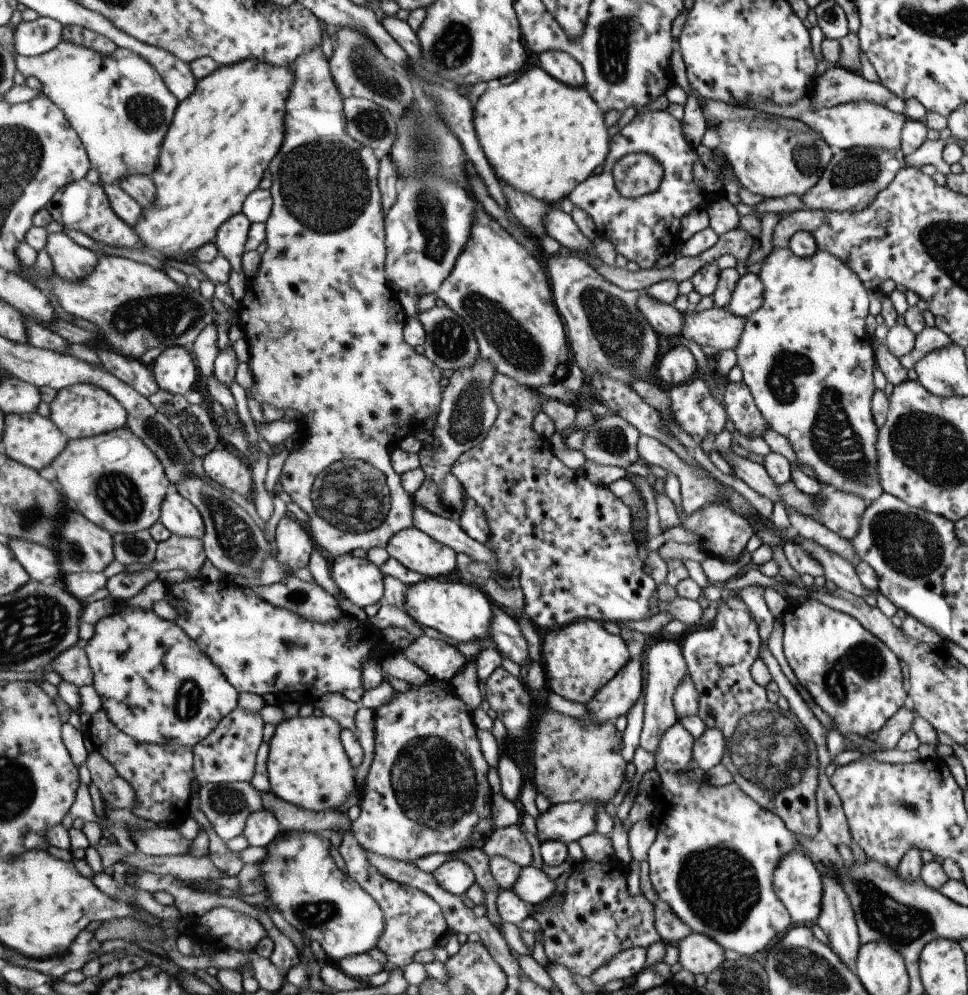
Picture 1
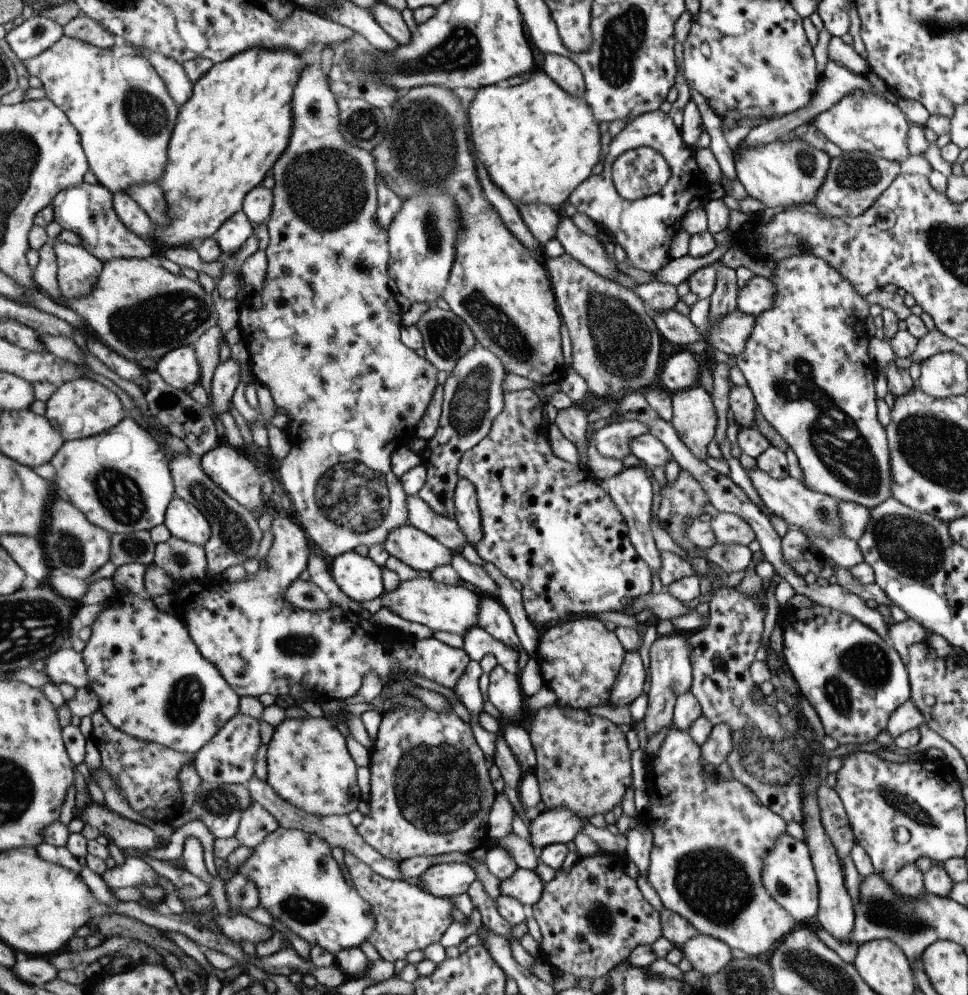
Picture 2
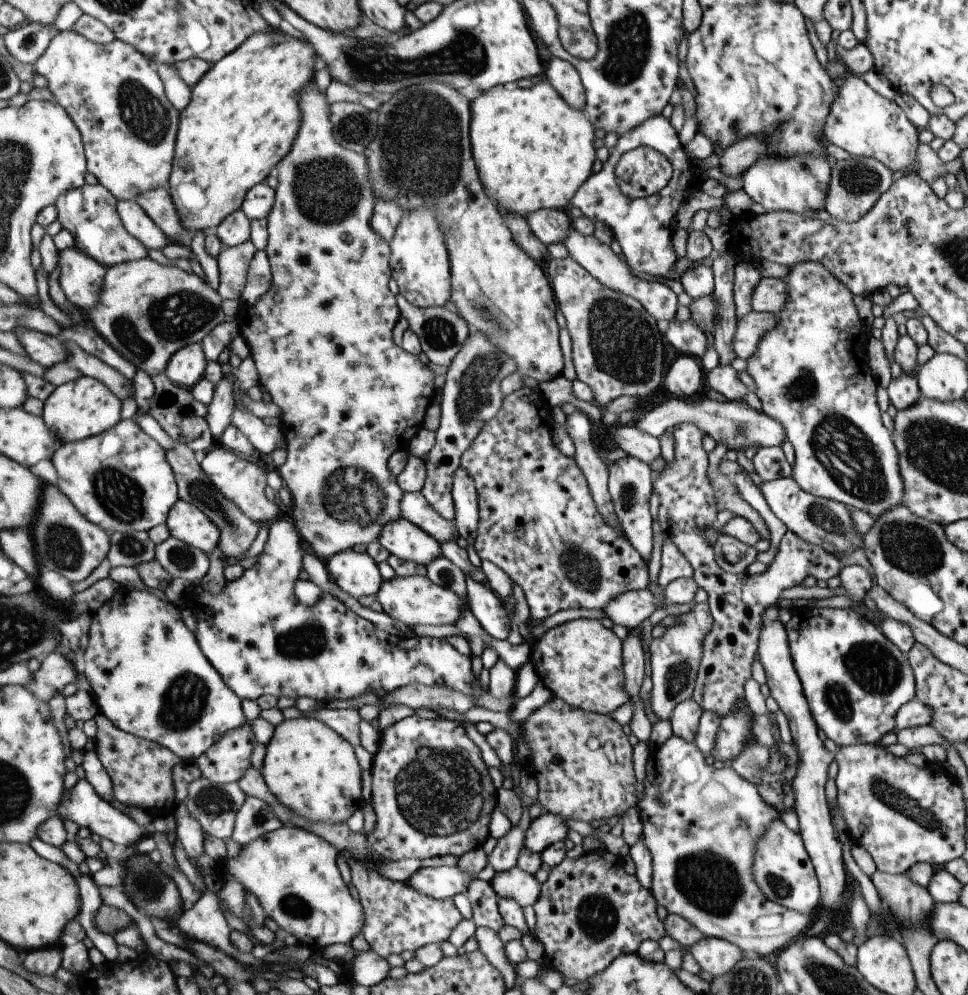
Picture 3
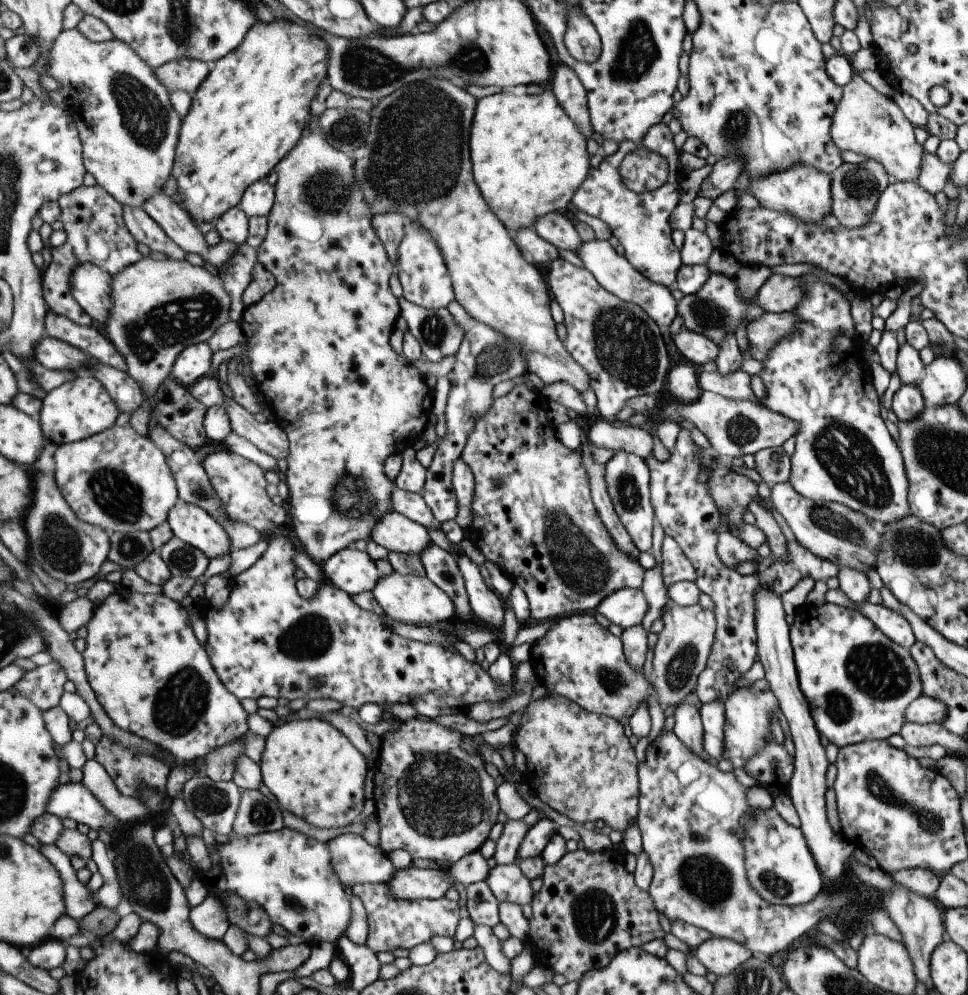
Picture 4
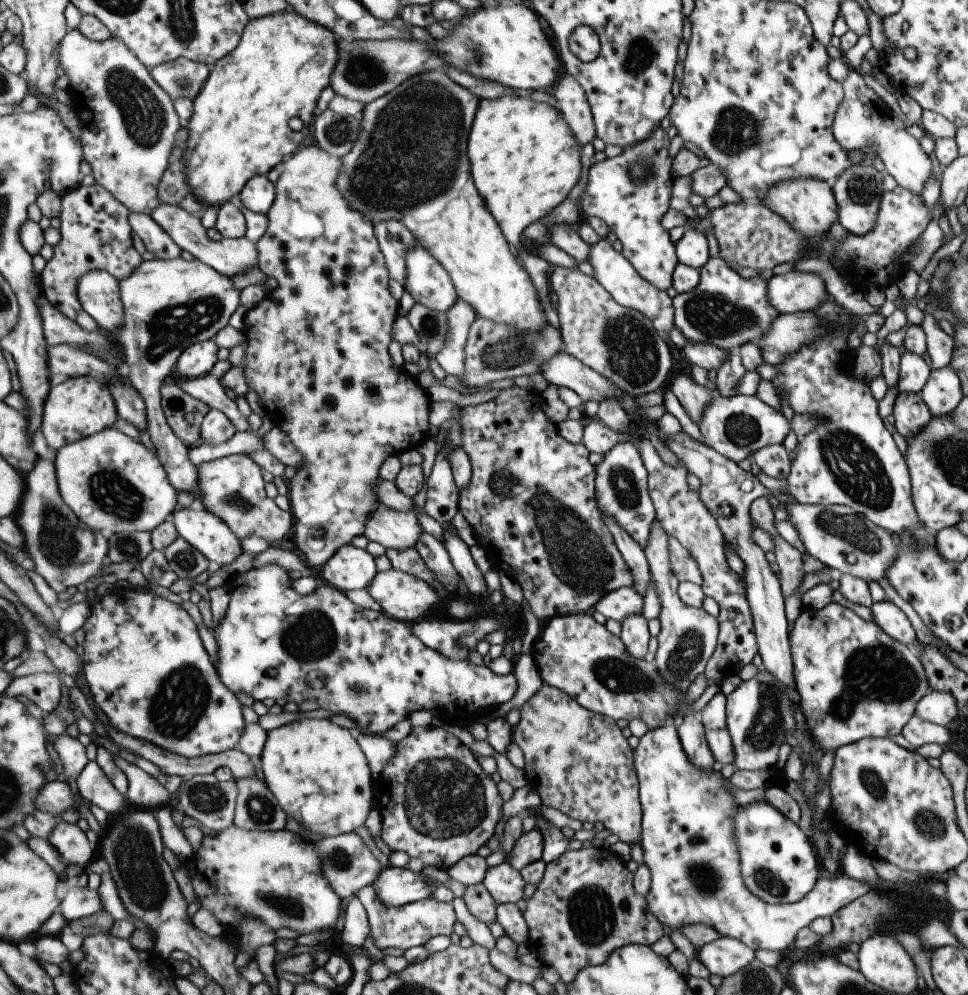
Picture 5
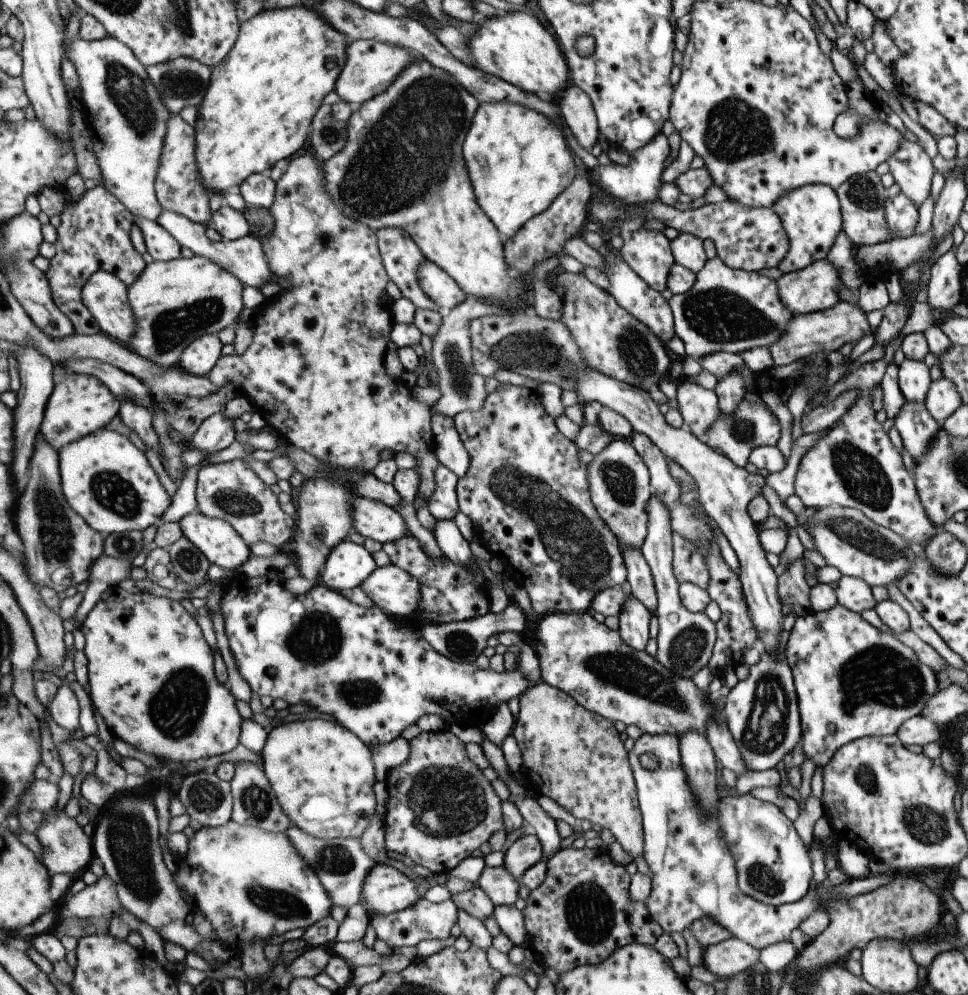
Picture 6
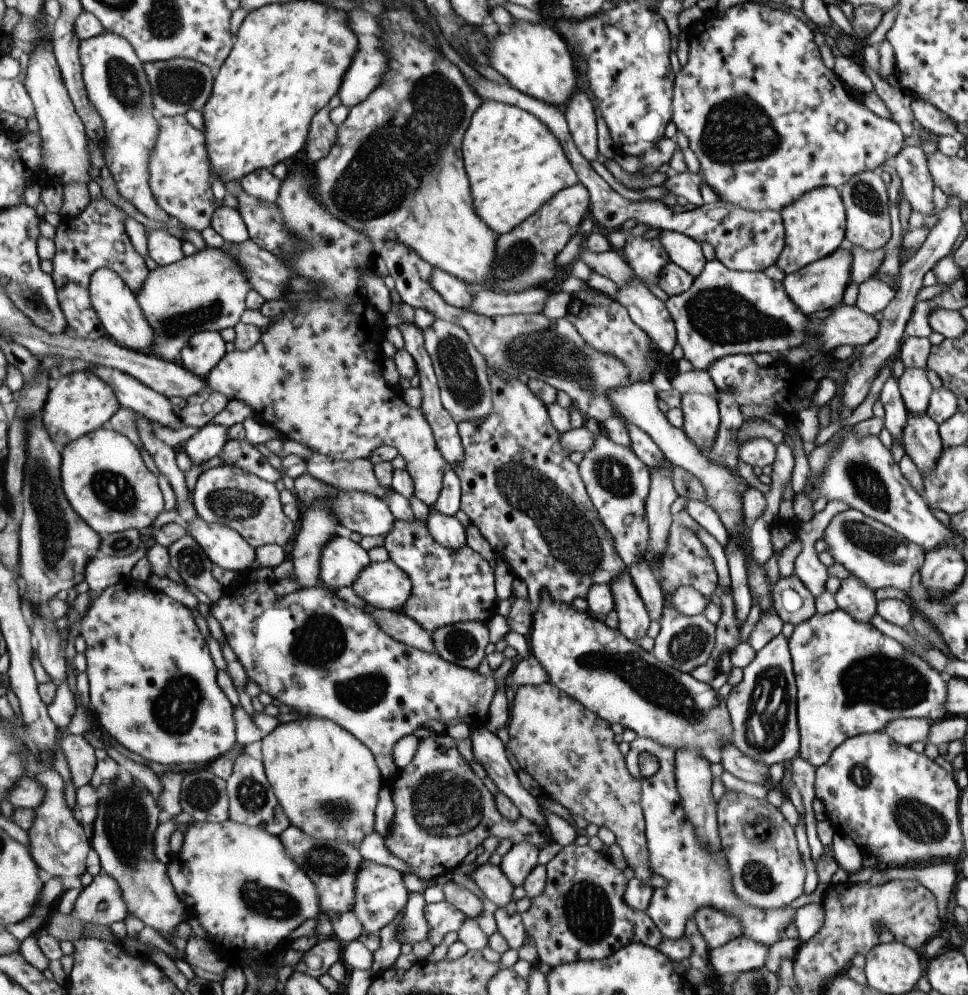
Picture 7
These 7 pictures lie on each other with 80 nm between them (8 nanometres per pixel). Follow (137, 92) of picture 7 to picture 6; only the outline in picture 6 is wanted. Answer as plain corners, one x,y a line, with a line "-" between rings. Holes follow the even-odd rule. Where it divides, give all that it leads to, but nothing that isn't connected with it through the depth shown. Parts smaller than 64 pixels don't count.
107,35
101,40
88,41
77,37
69,47
65,47
65,56
69,57
78,68
79,80
82,84
82,100
84,120
90,130
93,151
97,156
101,176
109,192
112,192
134,215
157,221
164,208
159,202
155,190
158,168
161,167
165,152
167,123
174,114
168,108
158,91
150,74
130,45
117,37

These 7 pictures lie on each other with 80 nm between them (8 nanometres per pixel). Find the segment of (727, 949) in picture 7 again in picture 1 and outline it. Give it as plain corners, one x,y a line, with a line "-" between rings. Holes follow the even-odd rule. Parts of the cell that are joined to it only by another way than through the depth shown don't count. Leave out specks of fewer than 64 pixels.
691,933
676,944
678,962
691,974
709,974
725,959
724,948
708,936

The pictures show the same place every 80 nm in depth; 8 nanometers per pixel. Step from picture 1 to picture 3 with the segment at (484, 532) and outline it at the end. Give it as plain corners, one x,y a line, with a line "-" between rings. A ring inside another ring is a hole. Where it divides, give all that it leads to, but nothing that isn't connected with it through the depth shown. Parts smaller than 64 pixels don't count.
463,466
456,470
454,476
453,496
457,511
454,523
460,536
466,539
469,562
479,570
482,568
482,560
474,548
480,521
478,490
474,476

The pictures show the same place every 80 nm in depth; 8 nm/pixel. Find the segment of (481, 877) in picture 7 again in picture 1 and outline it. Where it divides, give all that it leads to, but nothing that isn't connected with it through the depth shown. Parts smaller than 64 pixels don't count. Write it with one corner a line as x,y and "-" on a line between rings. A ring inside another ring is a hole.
531,865
522,868
519,880
512,888
521,900
531,907
551,899
555,890
557,890
555,881
551,880
543,870

